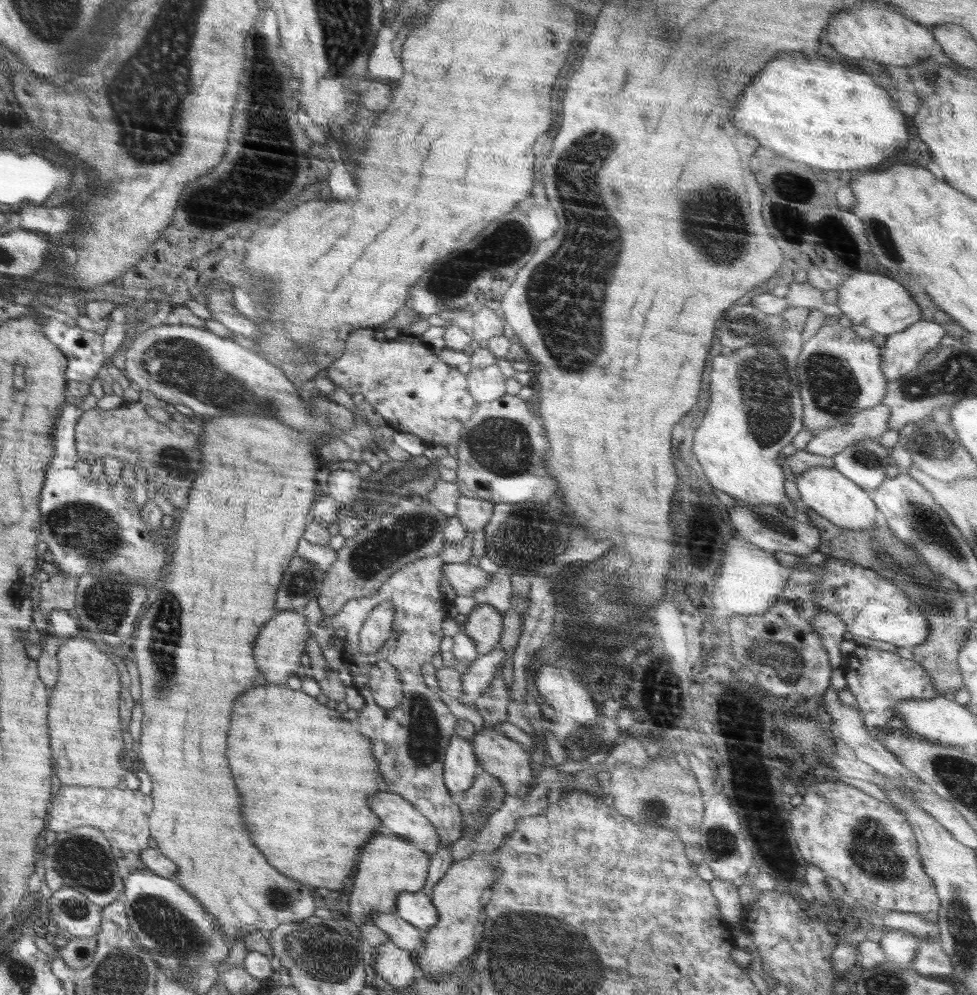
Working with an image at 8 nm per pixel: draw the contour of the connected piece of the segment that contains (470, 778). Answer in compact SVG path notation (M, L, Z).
M453 734L443 763L444 784L459 800L472 786L478 772L481 771L471 741Z

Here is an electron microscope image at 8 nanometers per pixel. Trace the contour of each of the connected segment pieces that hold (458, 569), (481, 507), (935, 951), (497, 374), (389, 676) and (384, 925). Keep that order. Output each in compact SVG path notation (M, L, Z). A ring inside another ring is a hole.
M469 562L443 563L441 571L454 588L454 592L460 596L471 596L474 590L490 583L492 575Z
M460 495L457 499L457 508L455 512L455 519L459 519L460 524L469 533L483 529L489 518L492 516L492 510L494 508L494 503L489 500L484 499L474 499L468 498L466 496Z
M920 937L916 956L909 966L909 968L927 977L936 976L936 974L943 974L946 977L948 974L949 978L954 970L954 965L950 957L944 952L938 937Z
M495 362L484 368L473 367L465 377L468 392L478 403L495 401L507 393L505 389L507 378Z
M377 661L369 671L368 688L374 702L383 709L397 708L403 702L403 688L398 671L388 662Z
M374 913L371 920L372 925L386 933L389 940L396 946L410 952L413 950L419 952L424 948L423 938L416 927L410 925L396 913Z

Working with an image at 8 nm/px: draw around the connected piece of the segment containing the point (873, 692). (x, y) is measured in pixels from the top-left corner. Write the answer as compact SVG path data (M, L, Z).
M858 646L849 654L848 659L848 663L842 668L847 688L858 703L858 710L863 714L865 729L870 737L874 737L880 728L886 728L886 723L896 716L893 709L900 702L930 700L939 695L924 668L916 662L901 658L897 653Z

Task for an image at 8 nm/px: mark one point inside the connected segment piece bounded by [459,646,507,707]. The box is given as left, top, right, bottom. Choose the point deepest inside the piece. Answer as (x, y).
(475, 678)

